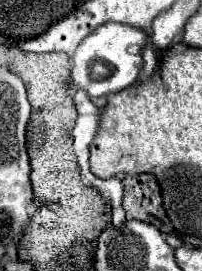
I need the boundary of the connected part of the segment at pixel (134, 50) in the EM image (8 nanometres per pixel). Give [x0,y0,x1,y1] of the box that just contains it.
[72,23,148,97]

